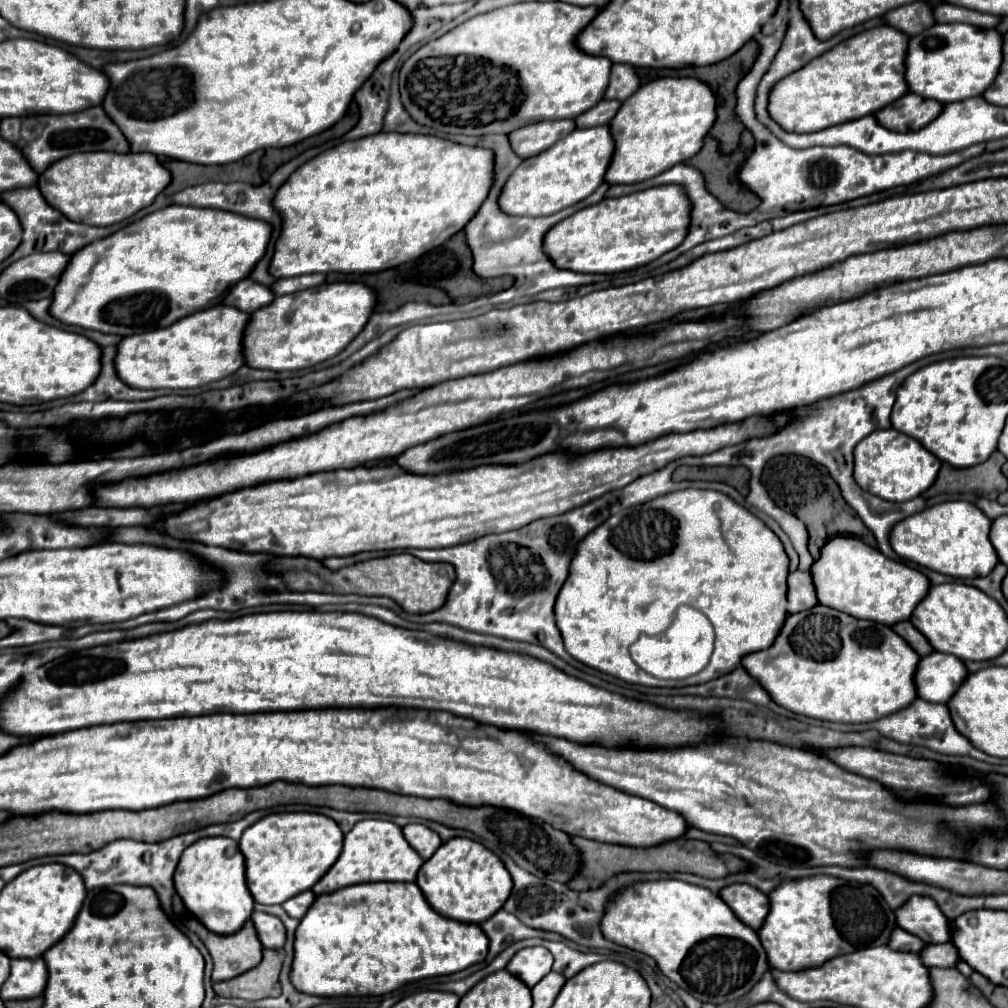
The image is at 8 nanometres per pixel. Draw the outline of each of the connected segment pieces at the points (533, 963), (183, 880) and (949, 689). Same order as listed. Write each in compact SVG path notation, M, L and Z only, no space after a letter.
M526 947L526 949L520 949L510 959L506 969L514 977L524 981L528 987L534 987L544 975L550 973L550 969L552 969L552 955L544 947Z
M206 837L186 847L174 873L174 887L186 909L214 933L230 935L250 919L254 899L244 879L244 855L230 837Z
M934 651L932 655L920 659L914 681L918 697L932 703L948 703L966 677L968 669L964 661L954 659L954 655L942 655L940 651Z

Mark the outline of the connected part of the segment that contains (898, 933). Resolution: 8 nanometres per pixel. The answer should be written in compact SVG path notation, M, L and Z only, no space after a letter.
M896 927L896 929L890 933L888 945L890 945L892 949L896 949L896 951L912 951L912 953L920 953L922 947L924 947L924 943L922 943L918 937L906 933L906 931L900 929L900 927Z

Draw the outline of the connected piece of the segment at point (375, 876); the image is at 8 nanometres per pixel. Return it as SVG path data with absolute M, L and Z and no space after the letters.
M360 821L350 833L344 835L344 849L330 871L312 887L314 895L332 893L336 889L366 883L366 881L416 881L416 873L422 867L422 857L406 843L402 829L390 821Z

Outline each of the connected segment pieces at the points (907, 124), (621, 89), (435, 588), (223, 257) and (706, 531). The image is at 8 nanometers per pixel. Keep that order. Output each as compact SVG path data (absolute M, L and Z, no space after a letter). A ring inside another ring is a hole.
M908 93L896 103L890 103L882 111L878 111L876 119L886 129L894 131L918 131L932 123L942 113L942 103L934 99L920 97L916 93Z
M622 63L612 65L610 85L604 97L624 101L624 107L610 121L610 129L616 141L612 165L608 167L604 177L610 185L640 183L694 157L702 149L704 137L716 121L716 97L712 89L700 79L662 77L642 85L640 89L638 87L640 77L636 75L634 67Z
M400 553L400 555L388 555L378 557L370 561L356 563L354 567L342 567L338 573L328 571L322 567L316 559L306 557L284 557L282 571L286 587L296 591L324 591L324 593L358 593L358 595L382 595L394 599L402 609L408 613L432 613L440 609L446 603L446 597L450 593L450 585L456 581L454 565L450 563L426 563L420 561L414 555Z
M184 205L164 207L122 227L110 237L76 251L70 259L66 275L62 275L62 283L58 283L58 291L54 291L50 315L66 325L116 333L122 337L170 327L170 323L176 323L186 315L222 303L230 289L238 281L246 279L264 257L270 237L270 223L260 219L250 219L222 209Z
M684 489L656 497L644 505L624 509L596 527L570 563L570 575L556 599L556 623L564 637L566 651L580 663L626 683L646 687L684 687L698 685L734 671L744 655L768 649L780 635L786 611L790 559L776 533L724 493L708 489ZM680 605L690 605L710 619L716 635L710 663L694 677L684 681L664 681L642 671L630 657L628 647L642 635L666 631Z

